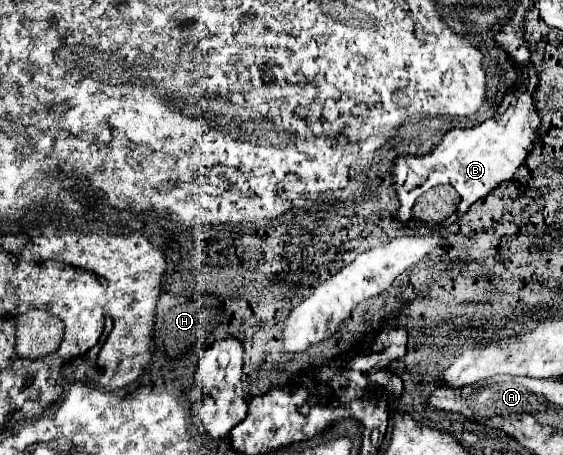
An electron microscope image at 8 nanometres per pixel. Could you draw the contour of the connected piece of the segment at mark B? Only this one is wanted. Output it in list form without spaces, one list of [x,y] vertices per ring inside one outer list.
[[[517,59],[511,61],[515,63],[515,67],[519,67],[517,79],[521,81],[517,81],[505,93],[495,117],[471,129],[449,129],[443,135],[443,139],[431,149],[431,153],[425,155],[399,153],[393,159],[391,181],[399,197],[397,213],[393,215],[395,223],[405,225],[405,221],[411,217],[415,197],[429,191],[435,185],[453,185],[457,189],[457,193],[461,195],[459,205],[463,215],[475,201],[485,197],[493,187],[497,187],[505,179],[511,179],[517,167],[525,161],[539,133],[539,117],[533,107],[533,89],[537,87],[537,75],[529,65],[519,63]]]

